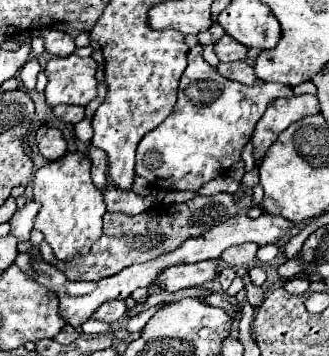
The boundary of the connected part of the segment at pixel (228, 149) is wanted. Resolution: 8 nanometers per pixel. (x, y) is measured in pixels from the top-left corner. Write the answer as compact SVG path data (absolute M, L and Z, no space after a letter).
M195 45L189 55L187 55L187 69L183 71L181 83L179 83L179 99L175 103L173 113L153 131L149 131L139 147L137 147L137 175L147 179L151 187L155 189L165 189L165 191L197 191L201 185L207 181L225 175L239 159L243 147L251 141L253 129L257 121L263 117L269 101L275 97L293 97L293 89L281 83L261 83L247 87L243 83L235 83L229 79L223 79L215 67L211 67L203 57L201 57L201 45Z

